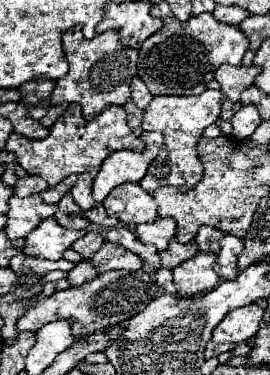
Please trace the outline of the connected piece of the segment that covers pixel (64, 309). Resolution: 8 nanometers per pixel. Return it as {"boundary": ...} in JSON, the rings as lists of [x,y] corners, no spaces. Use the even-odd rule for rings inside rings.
{"boundary":[[[127,270],[105,272],[79,288],[67,288],[67,290],[55,292],[53,296],[45,298],[43,302],[37,302],[33,308],[29,308],[19,318],[17,328],[37,332],[47,322],[71,320],[75,338],[81,338],[81,336],[87,336],[87,334],[93,334],[101,328],[105,328],[105,324],[117,324],[117,322],[123,322],[123,320],[135,316],[137,312],[147,308],[147,304],[151,300],[155,300],[157,296],[161,296],[163,292],[165,290],[161,286],[157,286],[151,280],[151,276],[143,270],[139,270],[139,272],[127,272]]]}

